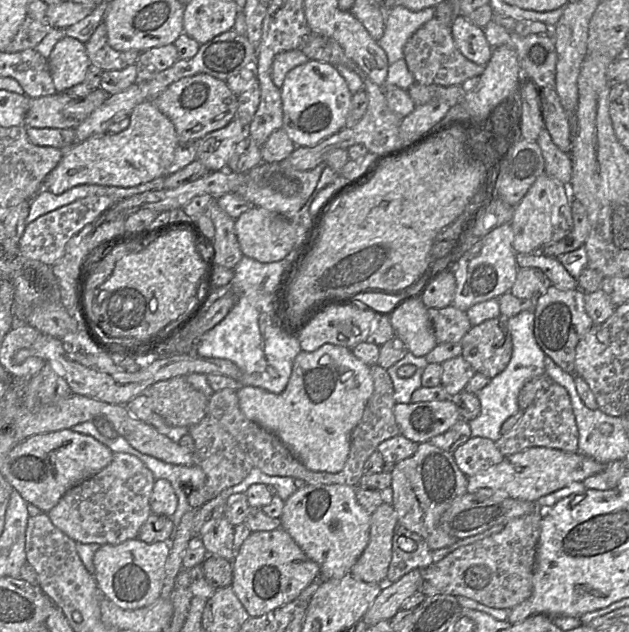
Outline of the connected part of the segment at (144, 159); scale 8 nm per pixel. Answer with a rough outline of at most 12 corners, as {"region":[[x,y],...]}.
{"region":[[150,100],[128,127],[72,145],[60,129],[27,127],[59,148],[43,188],[127,188],[162,175],[178,136]]}

